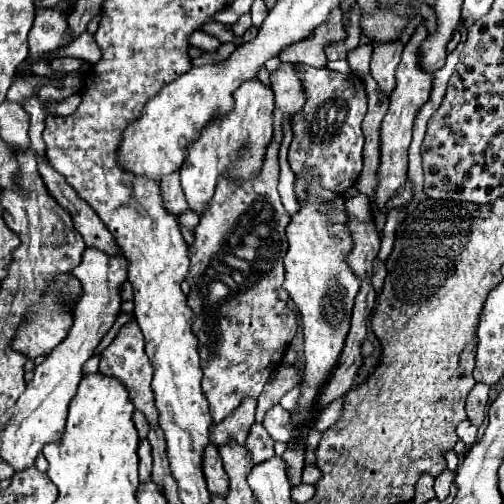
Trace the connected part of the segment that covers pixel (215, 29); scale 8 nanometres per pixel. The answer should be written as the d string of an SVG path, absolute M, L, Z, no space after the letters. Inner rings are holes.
M211 22L204 25L202 31L216 37L222 44L233 42L238 47L245 43L243 37L234 35L230 26L218 22Z

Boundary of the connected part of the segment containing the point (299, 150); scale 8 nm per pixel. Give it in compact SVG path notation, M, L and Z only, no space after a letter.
M300 65L298 75L304 83L308 101L300 113L292 119L294 139L288 151L288 163L296 175L294 191L298 201L304 201L308 183L318 179L328 189L336 189L336 193L344 193L352 187L362 169L362 149L364 149L364 133L360 129L362 119L368 111L368 97L364 91L364 83L354 73L336 73L330 69L314 69L310 65Z

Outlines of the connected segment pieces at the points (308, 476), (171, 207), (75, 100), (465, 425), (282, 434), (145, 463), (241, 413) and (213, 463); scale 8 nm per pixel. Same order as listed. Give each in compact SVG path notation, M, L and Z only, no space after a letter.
M306 465L302 472L302 482L315 485L322 477L321 471L314 465Z
M178 173L162 177L160 179L160 191L162 191L164 209L168 209L168 213L172 213L174 217L180 217L188 209L188 203L184 199L184 191L180 187Z
M72 95L72 97L66 97L60 105L56 105L56 113L60 113L62 117L66 117L66 115L72 115L76 109L78 109L78 105L80 105L80 95Z
M468 419L462 421L462 423L458 423L456 433L458 433L460 441L464 441L464 445L474 445L476 439L478 439L478 427L472 425Z
M274 405L274 407L266 413L262 425L264 425L264 429L268 431L268 435L270 435L274 441L284 441L284 443L288 443L288 441L292 439L292 415L290 415L286 409L282 409L280 405Z
M148 439L140 441L138 459L140 459L140 481L148 481L150 471L152 471L152 447L150 447Z
M248 397L240 403L240 407L224 419L224 423L218 423L210 429L210 441L214 445L222 445L228 439L234 439L236 443L244 443L250 431L250 425L254 423L254 409L256 409L256 399Z
M208 445L206 455L204 455L204 477L206 477L206 483L208 483L208 491L212 495L220 495L220 497L228 495L228 487L230 487L228 475L222 467L218 449L214 445Z

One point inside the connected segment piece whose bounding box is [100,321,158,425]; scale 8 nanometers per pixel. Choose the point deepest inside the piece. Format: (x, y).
(124, 359)

